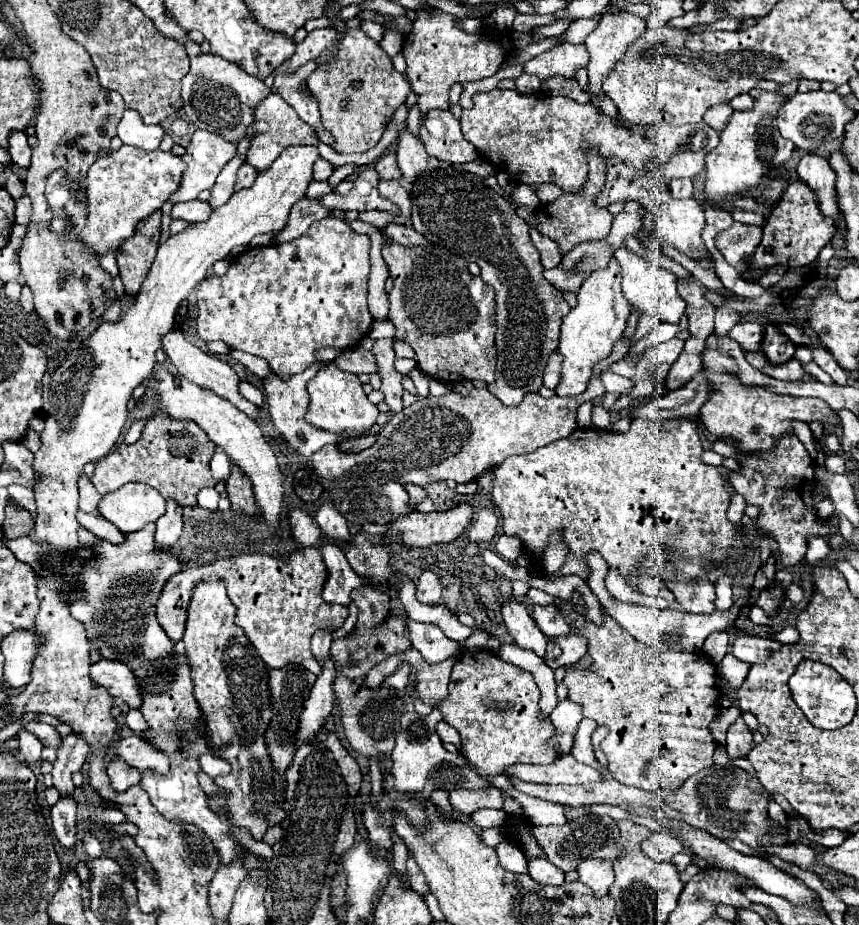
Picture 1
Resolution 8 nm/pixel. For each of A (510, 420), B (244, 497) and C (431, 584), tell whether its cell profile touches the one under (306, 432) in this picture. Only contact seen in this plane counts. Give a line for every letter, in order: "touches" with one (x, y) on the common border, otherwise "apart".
A: touches (322, 446)
B: apart
C: apart

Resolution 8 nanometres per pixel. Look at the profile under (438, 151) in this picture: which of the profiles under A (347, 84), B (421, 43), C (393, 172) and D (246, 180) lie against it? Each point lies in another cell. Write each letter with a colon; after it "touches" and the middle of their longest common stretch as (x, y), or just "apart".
A: apart
B: touches (436, 109)
C: apart
D: apart

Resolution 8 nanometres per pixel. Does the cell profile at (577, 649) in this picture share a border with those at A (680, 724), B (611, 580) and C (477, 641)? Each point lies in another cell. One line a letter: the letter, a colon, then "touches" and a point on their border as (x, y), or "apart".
A: touches (582, 637)
B: apart
C: apart

